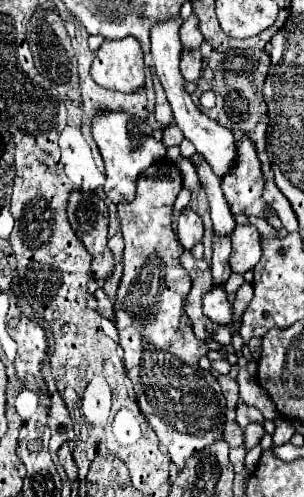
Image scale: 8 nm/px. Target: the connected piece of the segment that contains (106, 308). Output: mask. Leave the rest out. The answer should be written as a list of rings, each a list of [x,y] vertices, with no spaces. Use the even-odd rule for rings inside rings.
[[[98,289],[94,293],[96,301],[98,301],[98,313],[104,315],[106,319],[114,319],[114,309],[112,309],[112,301],[108,299],[108,295],[104,293],[104,289]]]

